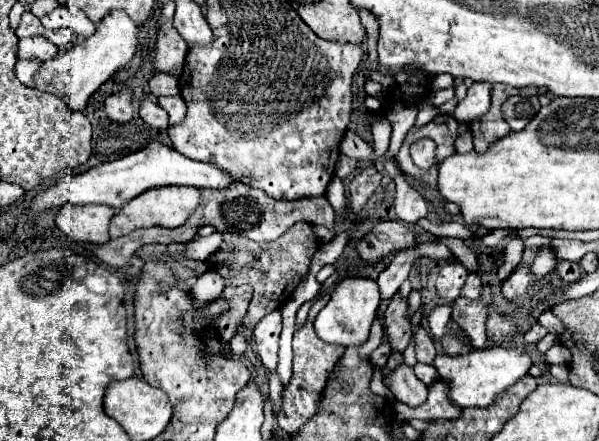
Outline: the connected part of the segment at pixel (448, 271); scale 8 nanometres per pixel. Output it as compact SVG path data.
M446 265L440 269L438 279L436 279L436 293L446 299L446 301L454 301L460 291L462 285L466 281L466 269L462 265Z

